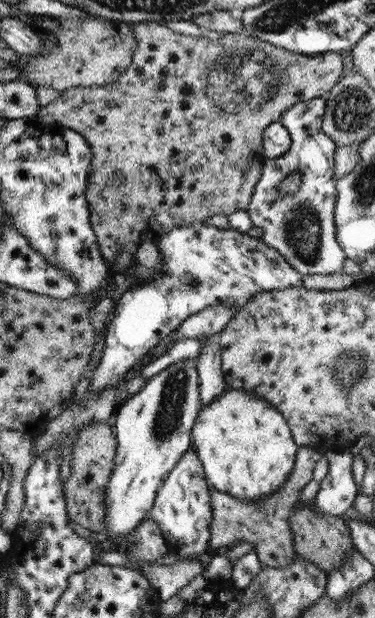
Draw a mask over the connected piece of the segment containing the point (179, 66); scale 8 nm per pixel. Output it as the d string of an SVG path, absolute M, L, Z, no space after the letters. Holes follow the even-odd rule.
M153 21L139 22L132 25L133 37L135 37L135 52L131 56L129 66L113 82L103 86L75 86L67 90L59 91L59 96L40 107L35 114L34 121L38 124L54 123L65 128L78 132L87 142L91 150L91 163L87 167L87 187L85 187L85 200L87 200L87 210L89 210L89 224L97 239L101 259L105 261L107 267L112 268L113 257L117 257L119 249L123 250L123 245L142 244L144 241L155 241L161 235L167 233L171 227L187 225L193 221L203 221L213 215L227 216L235 211L246 210L249 199L253 192L255 183L259 180L261 163L264 161L261 150L263 129L280 119L284 110L292 107L295 103L311 100L325 96L340 80L343 64L338 52L324 52L314 55L299 55L291 51L283 50L283 54L275 54L271 58L271 44L265 44L263 40L257 40L253 36L238 33L223 33L213 41L203 38L195 38L177 34L175 31ZM217 110L223 110L225 116L237 116L237 118L227 118L217 124ZM239 126L245 127L245 135L233 135L233 130L239 130Z

